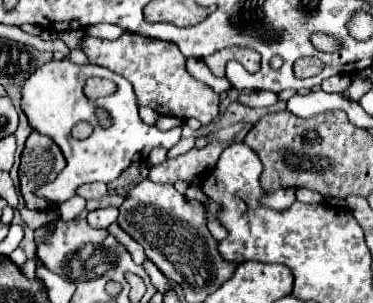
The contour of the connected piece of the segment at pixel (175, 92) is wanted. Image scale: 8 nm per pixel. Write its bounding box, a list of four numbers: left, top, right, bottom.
[82,32,218,124]

